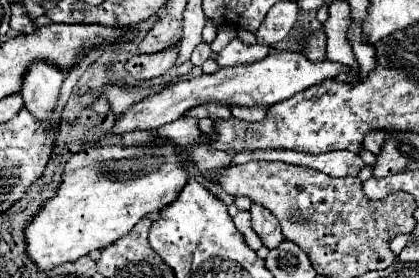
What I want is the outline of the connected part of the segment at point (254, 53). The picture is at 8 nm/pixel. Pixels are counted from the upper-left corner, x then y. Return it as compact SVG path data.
M230 41L220 53L218 53L218 67L234 67L234 65L248 65L250 61L260 61L270 53L268 45L244 45L240 41Z

